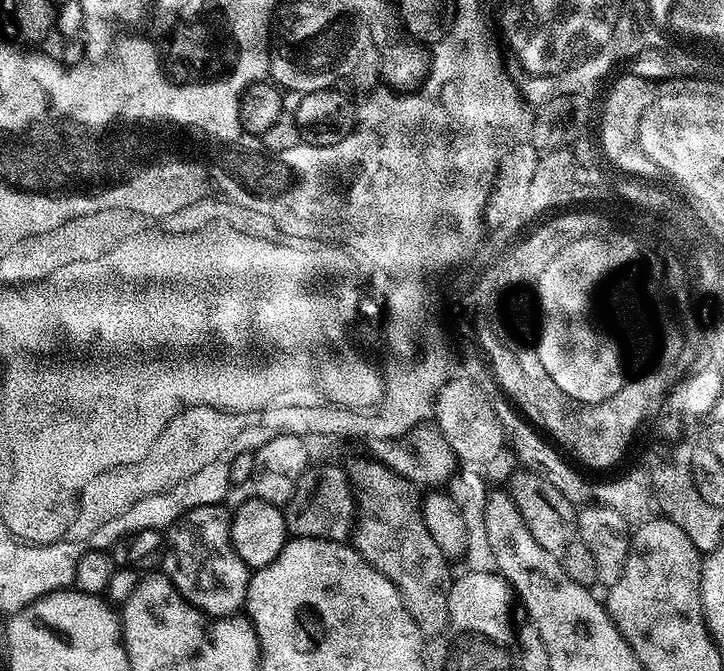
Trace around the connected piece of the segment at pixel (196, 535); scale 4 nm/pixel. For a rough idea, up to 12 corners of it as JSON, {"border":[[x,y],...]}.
{"border":[[223,503],[167,529],[163,575],[200,612],[235,616],[250,569]]}

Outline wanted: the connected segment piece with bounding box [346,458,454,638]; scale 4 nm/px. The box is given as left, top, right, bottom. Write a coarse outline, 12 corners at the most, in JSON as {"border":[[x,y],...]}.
{"border":[[375,458],[346,475],[350,544],[418,630],[448,621],[454,572],[417,485]]}

